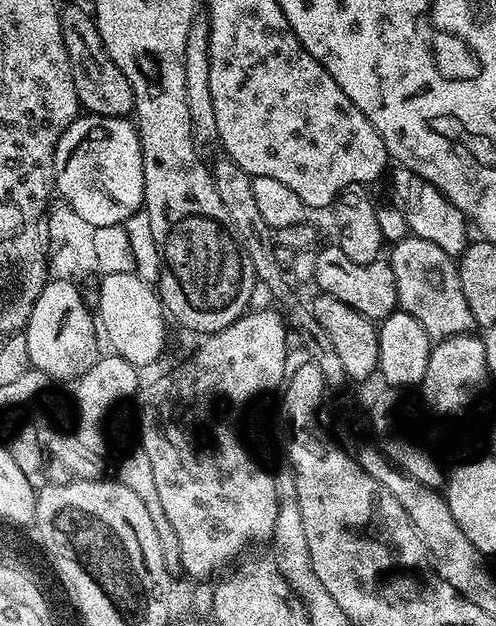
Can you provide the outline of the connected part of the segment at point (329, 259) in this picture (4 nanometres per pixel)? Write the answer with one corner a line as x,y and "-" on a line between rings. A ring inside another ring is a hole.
330,246
330,248
320,249
317,252
312,283
318,284
317,288
322,293
346,303
352,310
374,322
386,320
399,308
395,274
391,270
388,259
385,258
378,258
375,262
364,264
351,262
351,258
347,258
347,254
343,254
343,250
339,247

